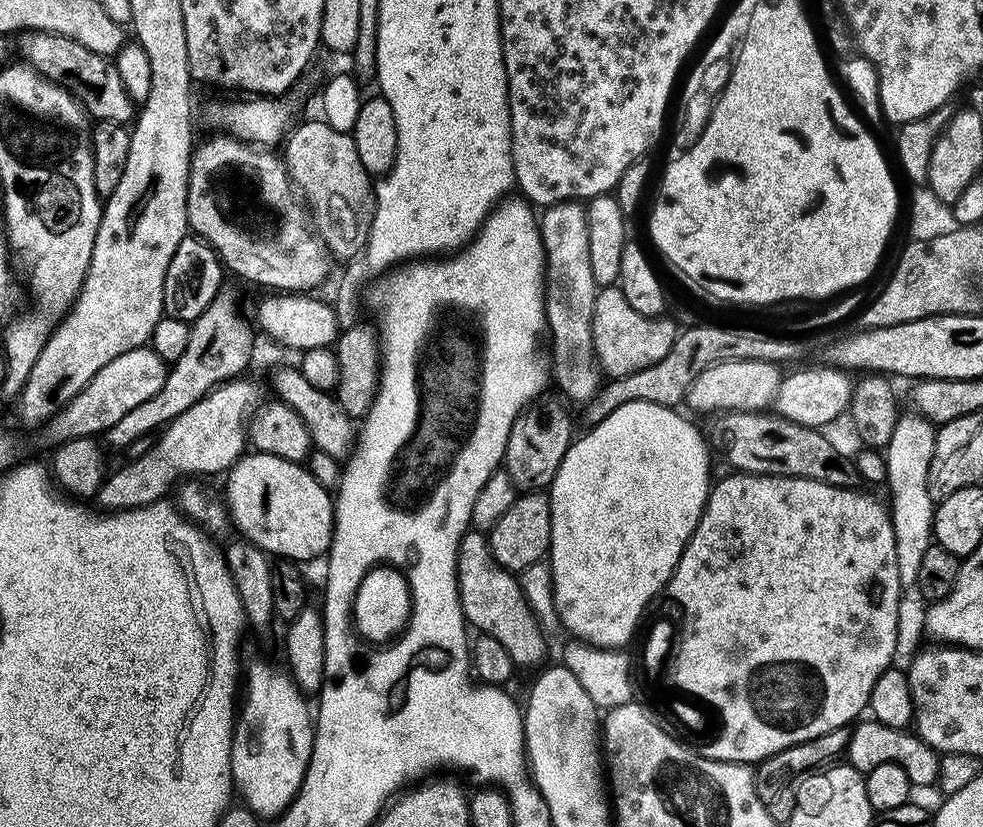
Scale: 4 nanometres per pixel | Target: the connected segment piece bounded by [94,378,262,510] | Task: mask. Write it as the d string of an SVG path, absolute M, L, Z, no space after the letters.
M244 379L230 380L212 389L201 400L194 402L190 410L169 420L162 432L164 437L145 456L122 465L117 472L109 471L105 475L94 497L95 503L100 503L99 507L104 510L141 508L155 504L165 495L168 484L176 479L212 476L215 472L227 473L245 454L246 425L262 403L259 386L252 380Z

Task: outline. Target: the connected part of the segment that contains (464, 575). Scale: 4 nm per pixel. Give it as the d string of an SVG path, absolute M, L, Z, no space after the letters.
M470 530L465 533L460 541L458 560L457 584L465 621L473 629L481 628L478 630L483 635L497 639L505 647L513 663L521 669L532 668L535 664L542 663L550 644L540 626L540 621L532 612L520 587L519 579L497 564L486 566L488 540L481 531Z

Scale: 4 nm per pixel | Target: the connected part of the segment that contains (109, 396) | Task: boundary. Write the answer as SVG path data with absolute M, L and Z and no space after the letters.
M150 346L138 347L120 354L113 362L108 362L87 386L49 421L41 425L37 431L39 444L56 448L66 441L77 440L79 437L95 437L107 432L123 414L128 414L135 406L152 398L162 388L167 369L167 361L161 359Z

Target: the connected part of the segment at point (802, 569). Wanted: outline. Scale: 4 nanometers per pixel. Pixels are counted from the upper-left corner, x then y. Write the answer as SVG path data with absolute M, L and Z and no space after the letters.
M737 471L731 475L722 477L720 481L717 479L711 485L700 521L663 589L662 600L664 596L665 604L652 620L652 628L656 632L650 633L644 645L634 652L632 675L639 678L639 687L641 684L652 691L651 711L660 712L661 721L672 719L678 727L684 728L685 734L693 741L688 740L700 755L726 763L756 766L798 742L806 742L810 738L818 738L818 734L851 725L860 716L859 712L869 707L875 684L893 663L896 639L900 636L902 565L896 557L892 517L885 505L883 508L878 501L856 492L855 487L839 488L801 476L760 476L757 472Z

